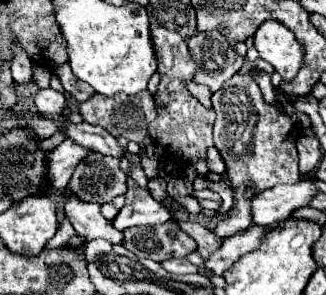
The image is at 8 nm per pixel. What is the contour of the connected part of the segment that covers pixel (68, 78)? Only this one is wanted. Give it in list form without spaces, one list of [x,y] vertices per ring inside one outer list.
[[[68,63],[54,66],[52,71],[61,81],[64,90],[69,92],[79,103],[85,102],[96,93],[88,83],[78,80],[74,76]]]

